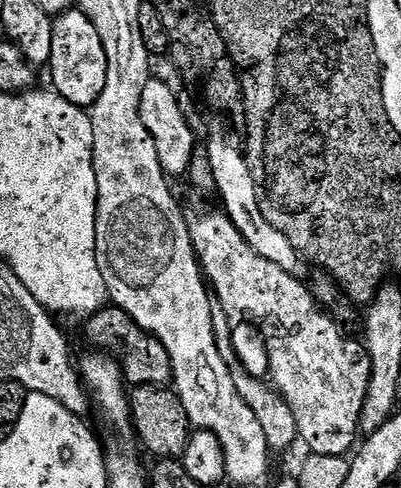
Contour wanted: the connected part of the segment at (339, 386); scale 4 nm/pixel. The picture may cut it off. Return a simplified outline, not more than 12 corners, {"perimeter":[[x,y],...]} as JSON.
{"perimeter":[[223,211],[187,221],[231,319],[310,454],[345,457],[369,386],[360,340]]}

